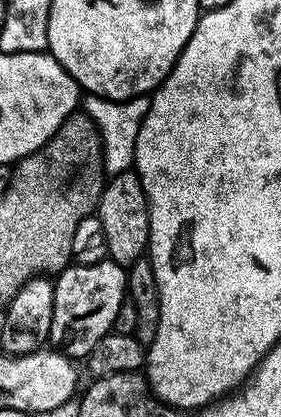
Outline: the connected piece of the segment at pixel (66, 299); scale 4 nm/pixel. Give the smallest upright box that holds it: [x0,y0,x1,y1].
[48,260,128,360]

